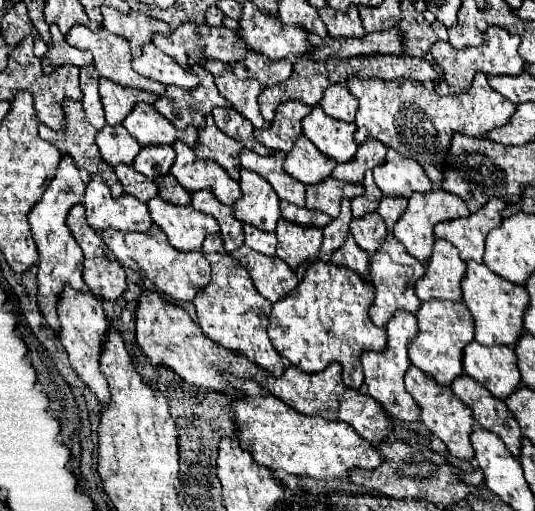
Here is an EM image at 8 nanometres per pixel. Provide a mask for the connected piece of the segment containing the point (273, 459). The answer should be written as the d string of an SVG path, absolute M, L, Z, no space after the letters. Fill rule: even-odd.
M228 375L230 383L244 393L234 405L234 421L240 429L238 441L258 465L272 471L284 469L290 475L314 477L314 479L346 479L350 469L376 469L382 463L378 449L364 441L348 423L326 421L320 417L306 417L280 399L276 399L268 389L260 387L252 379L238 379Z

